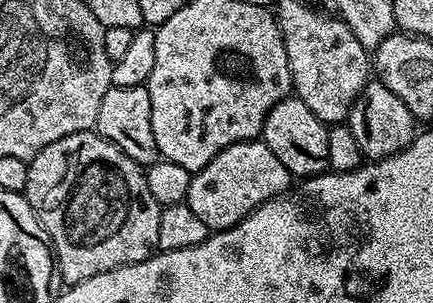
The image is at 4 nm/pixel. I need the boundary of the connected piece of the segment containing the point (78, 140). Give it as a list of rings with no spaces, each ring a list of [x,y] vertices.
[[[97,130],[60,137],[60,141],[52,141],[52,145],[40,149],[40,153],[36,153],[29,164],[24,194],[38,214],[46,237],[50,240],[56,256],[56,271],[60,279],[63,279],[63,284],[73,285],[88,281],[88,277],[139,263],[155,254],[163,206],[156,201],[156,197],[152,197],[152,189],[148,189],[144,168],[132,161],[128,153],[120,153],[120,149],[116,149],[116,145],[98,134]]]

